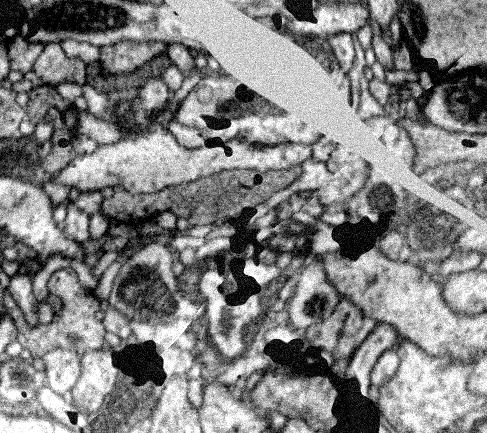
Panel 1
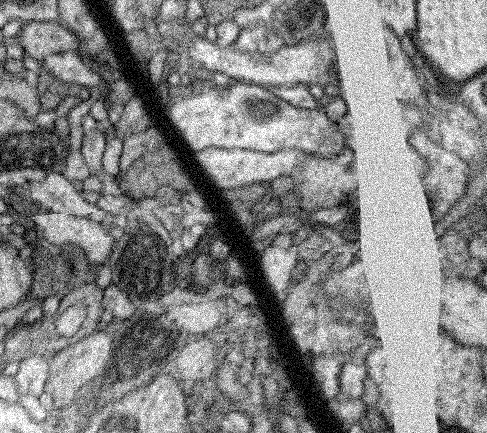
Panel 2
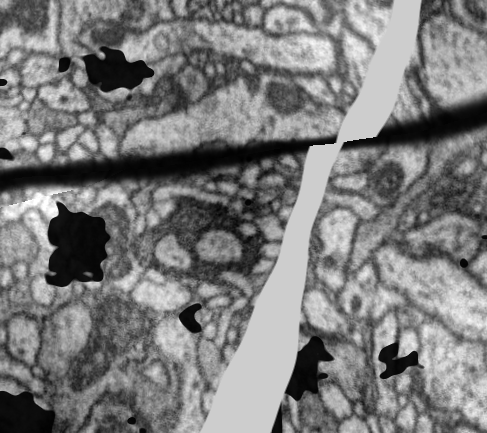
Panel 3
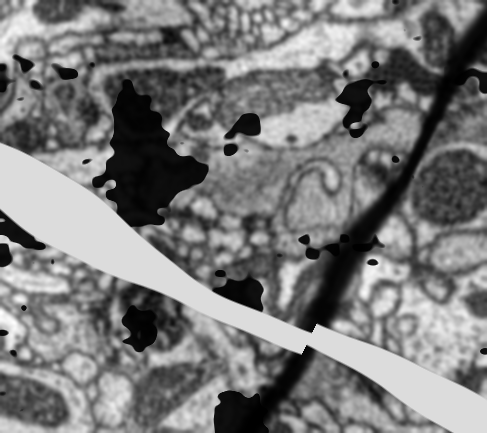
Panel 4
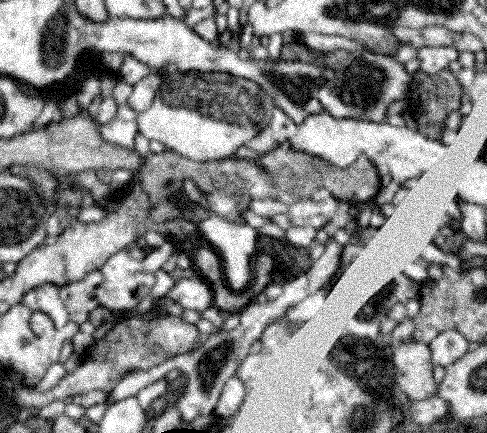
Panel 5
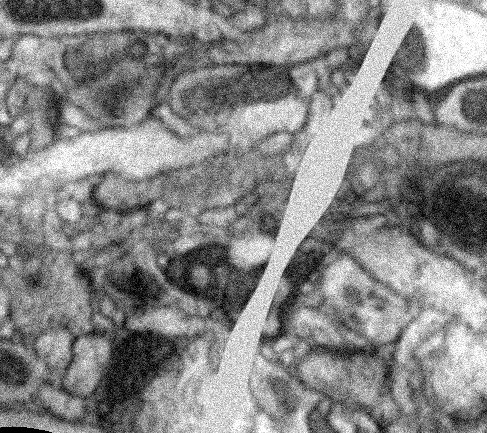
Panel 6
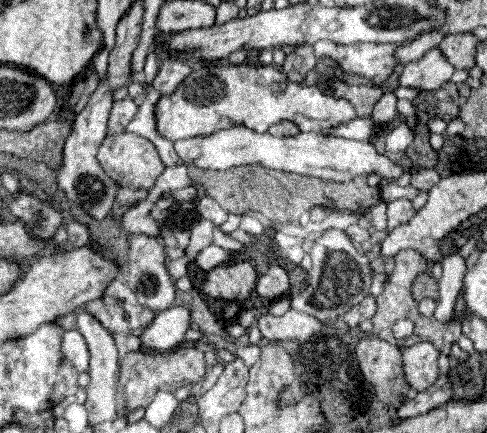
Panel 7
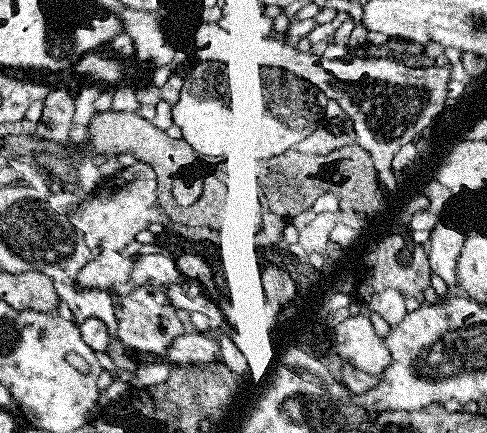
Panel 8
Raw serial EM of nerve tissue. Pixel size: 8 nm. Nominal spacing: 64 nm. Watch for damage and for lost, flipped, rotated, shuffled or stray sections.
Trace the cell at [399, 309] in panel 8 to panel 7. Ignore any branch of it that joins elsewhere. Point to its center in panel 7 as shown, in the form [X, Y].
[421, 367]

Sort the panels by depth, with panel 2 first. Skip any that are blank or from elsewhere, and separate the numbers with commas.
2, 3, 7, 1, 6, 5, 4, 8

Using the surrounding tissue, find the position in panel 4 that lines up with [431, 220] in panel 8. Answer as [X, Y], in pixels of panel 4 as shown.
[9, 293]

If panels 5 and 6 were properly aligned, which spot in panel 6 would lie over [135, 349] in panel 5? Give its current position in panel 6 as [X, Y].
[359, 383]

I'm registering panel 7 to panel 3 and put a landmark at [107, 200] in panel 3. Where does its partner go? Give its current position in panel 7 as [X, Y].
[337, 237]

